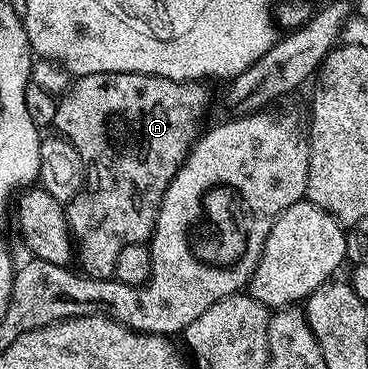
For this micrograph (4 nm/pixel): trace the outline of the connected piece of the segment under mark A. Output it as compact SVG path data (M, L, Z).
M90 74L84 78L76 77L74 82L75 87L64 98L58 99L53 123L54 129L59 129L56 131L68 142L71 142L73 148L77 148L77 152L83 161L85 175L83 190L73 201L66 203L67 223L71 229L74 249L77 251L77 262L83 265L82 273L92 280L107 280L115 273L115 261L117 256L121 256L121 248L138 242L146 243L154 232L161 200L165 196L173 176L177 174L181 164L187 159L187 153L190 152L197 137L197 131L200 129L199 121L202 120L203 113L207 110L207 90L206 85L200 84L198 81L174 82L161 76L147 74Z

